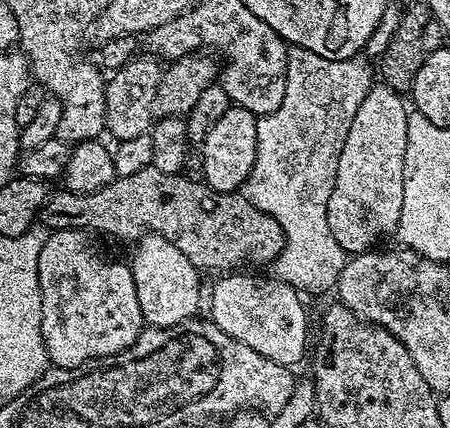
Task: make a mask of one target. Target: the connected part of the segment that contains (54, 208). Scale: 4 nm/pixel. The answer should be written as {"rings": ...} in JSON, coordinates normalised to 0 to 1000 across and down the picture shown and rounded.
{"rings":[[[333,390],[193,456],[118,446],[87,516],[111,540],[184,535],[207,549],[236,544],[242,554],[271,554],[289,565],[324,544],[351,544],[389,568],[442,633],[527,633],[542,621],[536,619],[542,610],[613,612],[633,575],[633,551],[602,502],[576,493],[533,449],[489,451],[453,421],[427,423],[411,411]]]}

